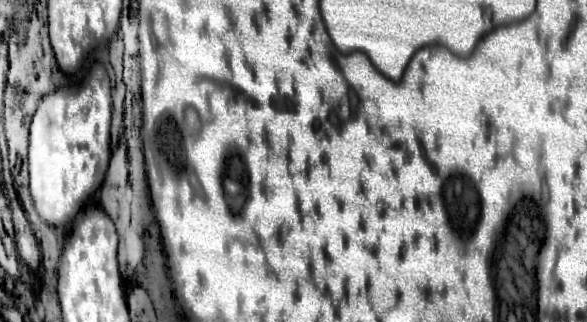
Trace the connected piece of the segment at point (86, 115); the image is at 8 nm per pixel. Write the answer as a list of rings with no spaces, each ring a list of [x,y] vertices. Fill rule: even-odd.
[[[102,64],[90,68],[80,90],[58,88],[40,98],[30,126],[30,194],[48,224],[66,226],[98,190],[108,170],[112,84]]]

